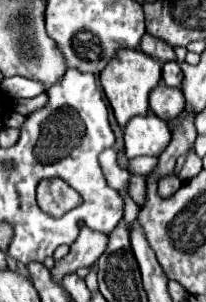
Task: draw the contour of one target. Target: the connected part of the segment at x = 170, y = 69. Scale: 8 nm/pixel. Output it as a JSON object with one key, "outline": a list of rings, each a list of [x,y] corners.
{"outline":[[[177,62],[163,64],[163,82],[167,86],[179,86],[181,78],[183,78],[183,74],[181,74],[181,68],[177,66]]]}

